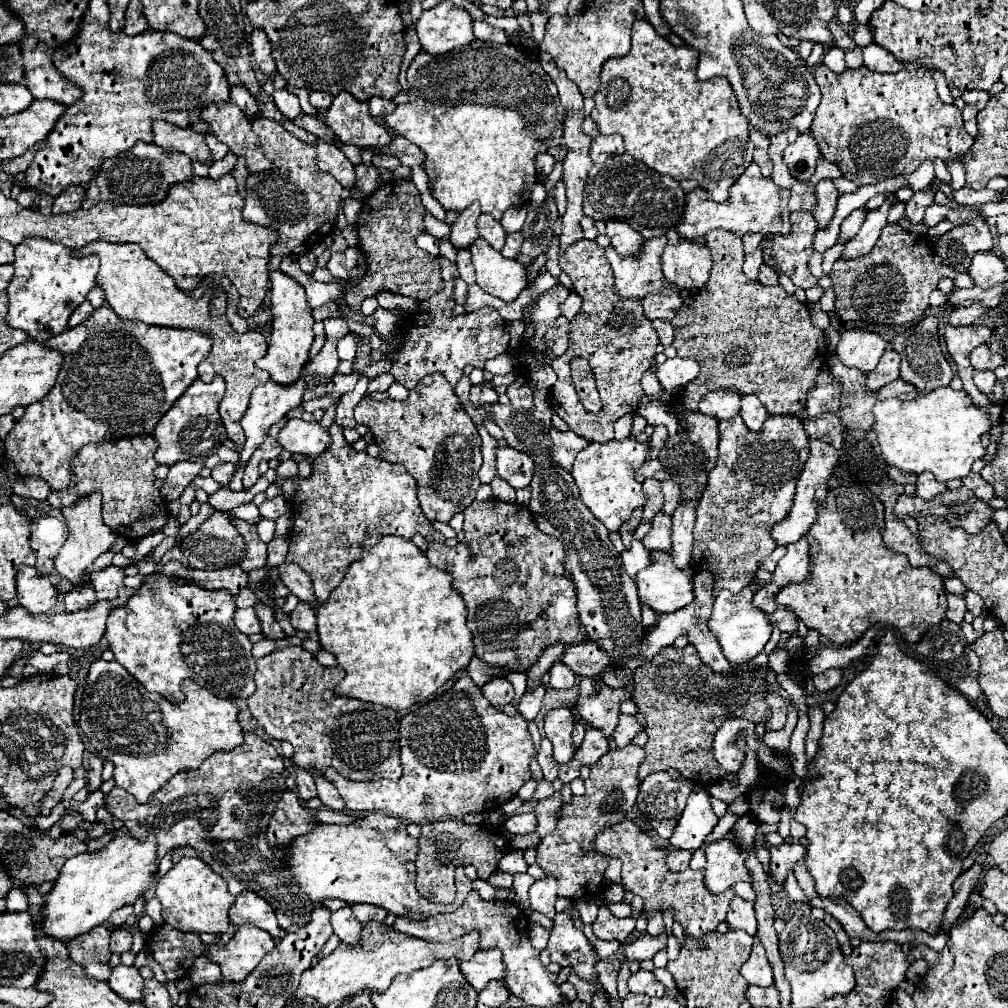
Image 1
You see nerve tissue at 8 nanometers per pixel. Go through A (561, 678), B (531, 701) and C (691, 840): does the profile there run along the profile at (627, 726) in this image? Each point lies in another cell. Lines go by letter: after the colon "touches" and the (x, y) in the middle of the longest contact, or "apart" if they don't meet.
A: apart
B: apart
C: apart

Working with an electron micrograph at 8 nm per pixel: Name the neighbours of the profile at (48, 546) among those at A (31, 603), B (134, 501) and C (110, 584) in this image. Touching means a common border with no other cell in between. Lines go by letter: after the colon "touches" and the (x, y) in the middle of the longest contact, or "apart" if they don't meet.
A: touches (40, 573)
B: touches (52, 506)
C: apart

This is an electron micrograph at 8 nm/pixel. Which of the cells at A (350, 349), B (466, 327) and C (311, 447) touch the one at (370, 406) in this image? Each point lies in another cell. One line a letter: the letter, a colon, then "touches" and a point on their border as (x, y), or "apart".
A: apart
B: touches (430, 373)
C: apart

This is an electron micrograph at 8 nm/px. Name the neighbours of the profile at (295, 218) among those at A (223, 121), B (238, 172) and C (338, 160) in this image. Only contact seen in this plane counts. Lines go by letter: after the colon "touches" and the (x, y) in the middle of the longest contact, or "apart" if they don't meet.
A: touches (261, 149)
B: touches (245, 184)
C: touches (326, 171)

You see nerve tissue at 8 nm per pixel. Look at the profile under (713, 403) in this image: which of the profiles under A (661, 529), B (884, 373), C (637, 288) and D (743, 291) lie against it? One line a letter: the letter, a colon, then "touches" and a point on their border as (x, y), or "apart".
A: apart
B: apart
C: apart
D: touches (718, 389)

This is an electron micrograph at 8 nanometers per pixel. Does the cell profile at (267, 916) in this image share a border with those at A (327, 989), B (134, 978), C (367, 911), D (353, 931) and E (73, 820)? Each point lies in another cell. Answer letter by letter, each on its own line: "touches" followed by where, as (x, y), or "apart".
A: apart
B: apart
C: apart
D: apart
E: apart

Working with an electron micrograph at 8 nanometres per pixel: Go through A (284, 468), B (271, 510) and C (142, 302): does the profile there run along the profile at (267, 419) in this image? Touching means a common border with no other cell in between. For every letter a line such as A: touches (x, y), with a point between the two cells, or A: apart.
A: apart
B: apart
C: touches (245, 412)

